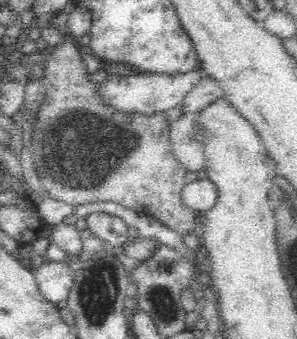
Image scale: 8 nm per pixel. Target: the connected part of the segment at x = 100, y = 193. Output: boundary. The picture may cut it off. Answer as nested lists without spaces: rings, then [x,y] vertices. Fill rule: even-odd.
[[[63,33],[62,41],[48,53],[50,59],[45,63],[45,77],[41,79],[47,95],[35,115],[37,120],[33,124],[28,147],[43,191],[52,199],[71,206],[114,201],[126,209],[154,218],[182,236],[193,233],[198,222],[194,210],[184,203],[181,194],[188,169],[178,159],[170,143],[168,111],[143,115],[136,111],[119,111],[107,103],[101,93],[101,84],[90,79],[91,72],[83,59],[83,50],[72,33]]]

